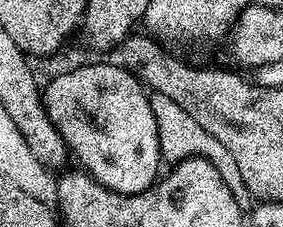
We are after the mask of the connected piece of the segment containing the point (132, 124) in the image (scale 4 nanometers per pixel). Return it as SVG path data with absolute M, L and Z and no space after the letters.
M121 63L82 64L71 72L62 72L50 85L45 85L42 102L46 113L56 126L60 138L64 138L69 155L79 160L89 172L108 190L125 196L148 190L159 179L158 164L163 163L160 154L160 138L156 130L156 114L152 114L151 93L141 80L133 76Z

